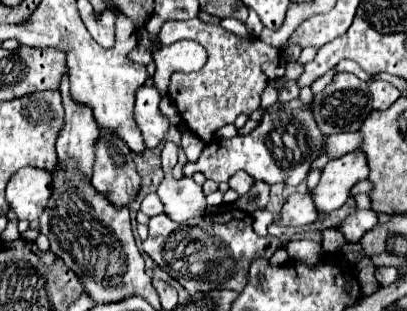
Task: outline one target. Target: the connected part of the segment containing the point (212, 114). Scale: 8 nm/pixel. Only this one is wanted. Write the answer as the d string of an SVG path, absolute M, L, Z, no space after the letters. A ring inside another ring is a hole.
M199 18L175 22L169 20L161 26L159 42L161 44L173 44L181 38L195 40L207 48L209 60L199 72L183 74L175 72L171 76L169 84L169 98L175 102L183 124L199 138L203 138L205 144L209 144L215 138L215 132L223 128L225 124L233 124L239 114L249 116L255 112L261 104L261 92L267 86L267 76L261 70L261 64L267 60L273 60L279 56L281 50L253 38L245 40L239 38L227 30L223 30L219 24L207 24Z

